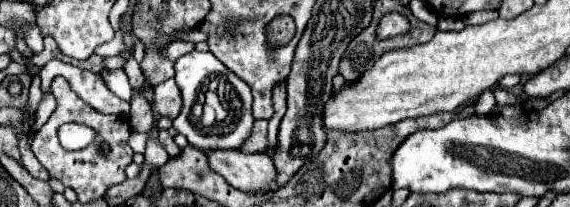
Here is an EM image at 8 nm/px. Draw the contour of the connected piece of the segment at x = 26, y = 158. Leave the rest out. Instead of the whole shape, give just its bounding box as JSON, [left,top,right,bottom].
[19,139,49,181]

